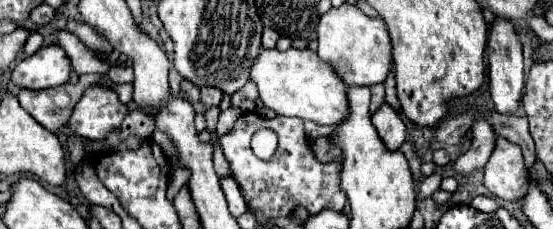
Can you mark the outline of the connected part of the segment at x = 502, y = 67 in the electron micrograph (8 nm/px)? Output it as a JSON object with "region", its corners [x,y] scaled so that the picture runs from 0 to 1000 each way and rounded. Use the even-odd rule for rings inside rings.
{"region":[[[901,70],[893,79],[893,96],[886,105],[879,236],[882,236],[882,306],[886,306],[886,410],[890,410],[893,463],[904,498],[929,498],[944,428],[948,314],[944,314],[944,183],[926,96]]]}

